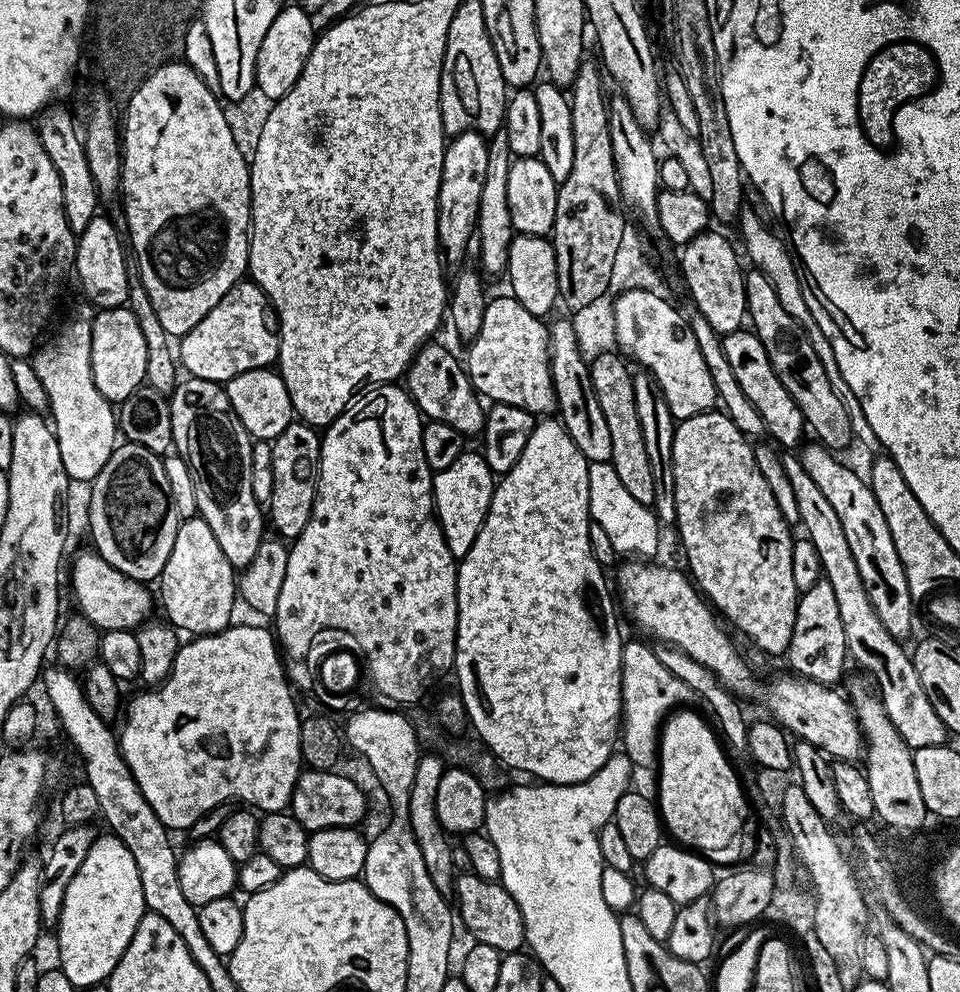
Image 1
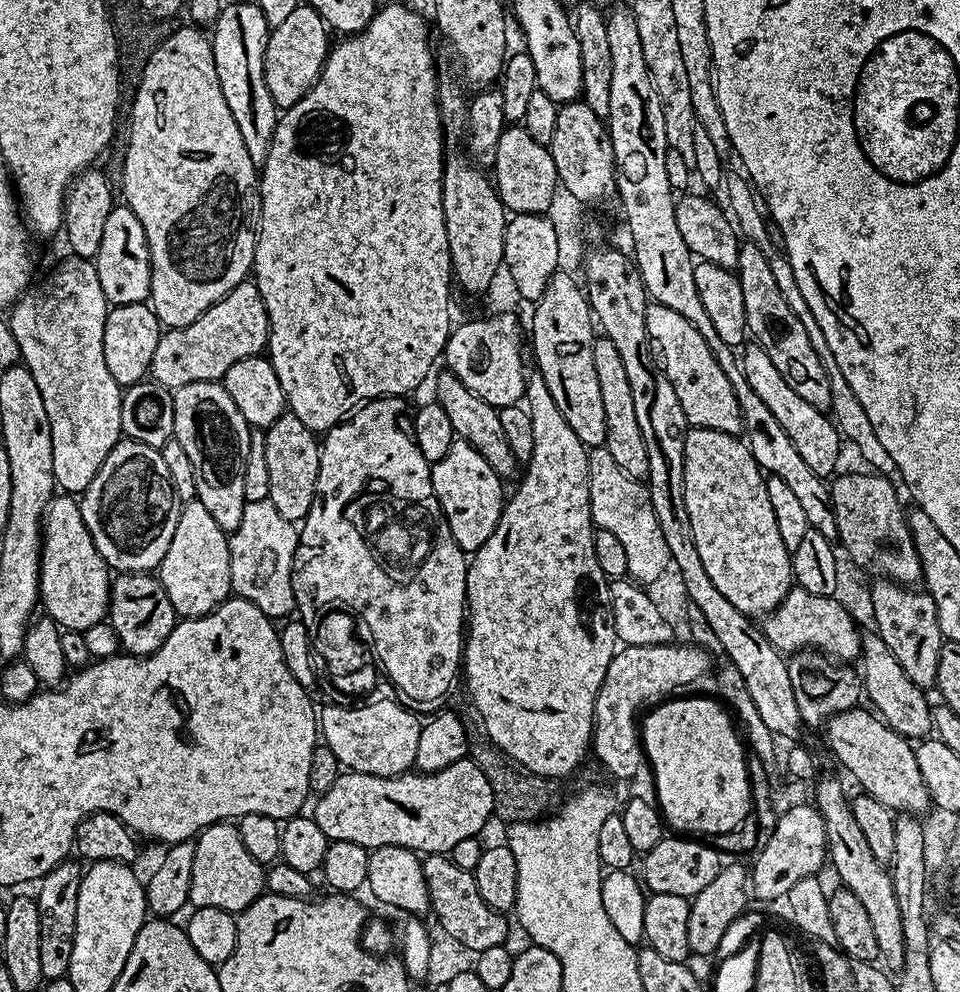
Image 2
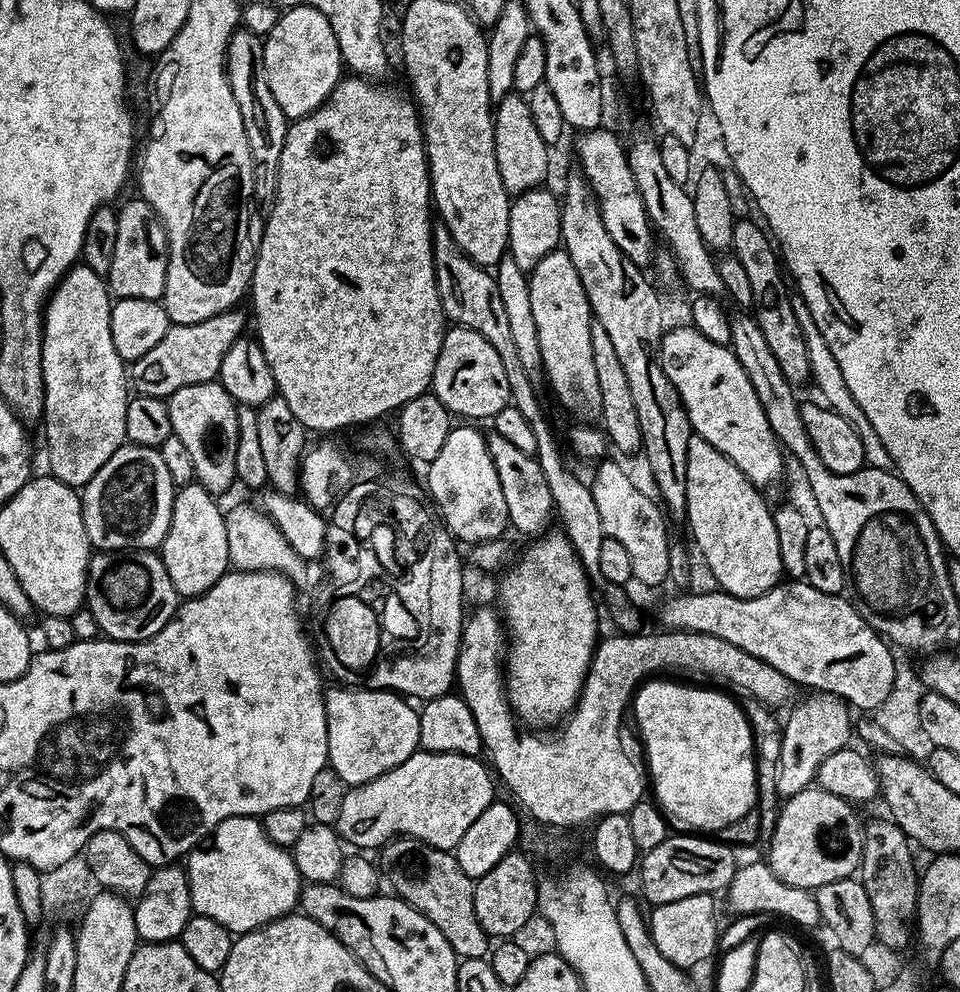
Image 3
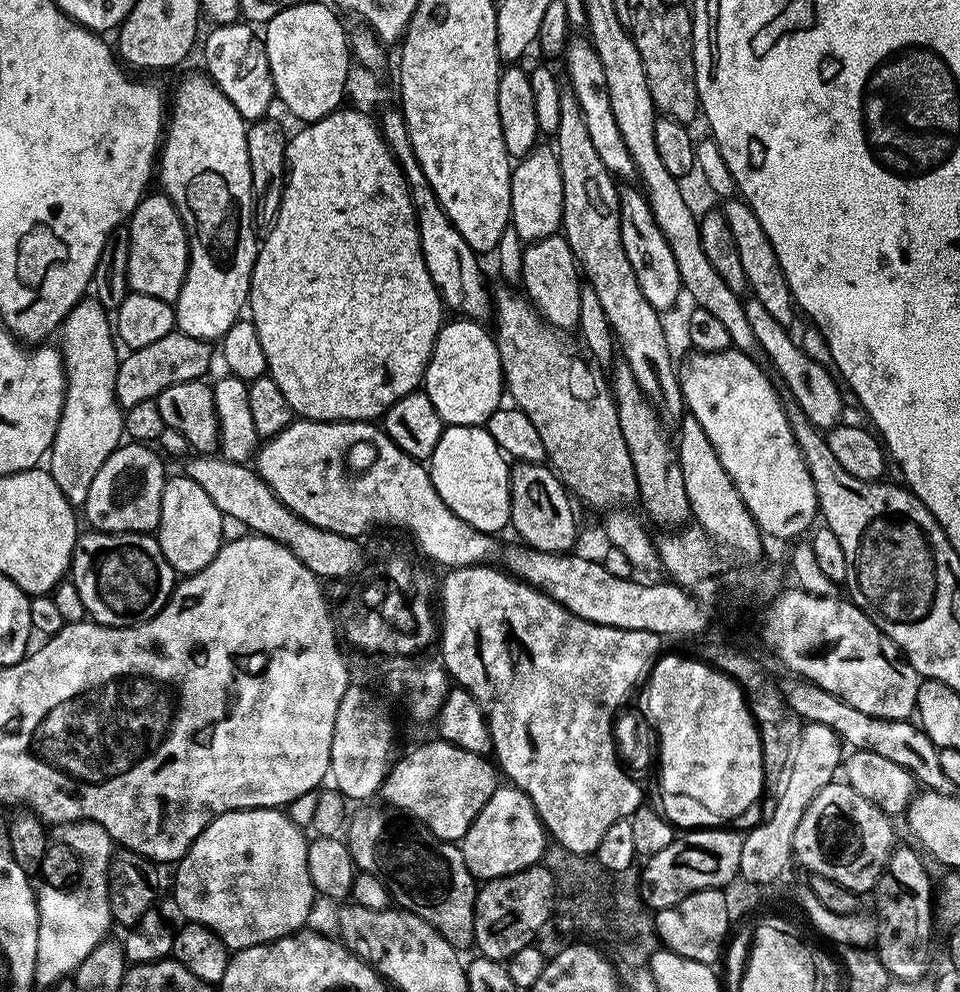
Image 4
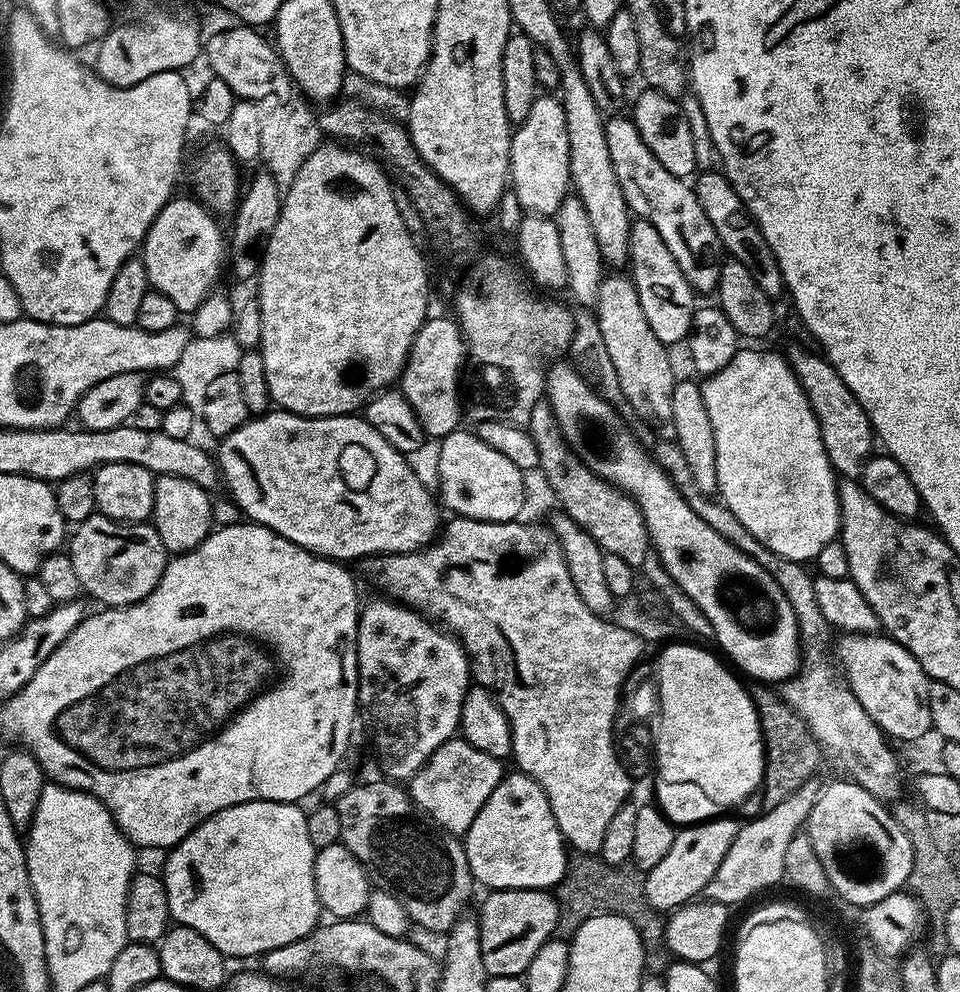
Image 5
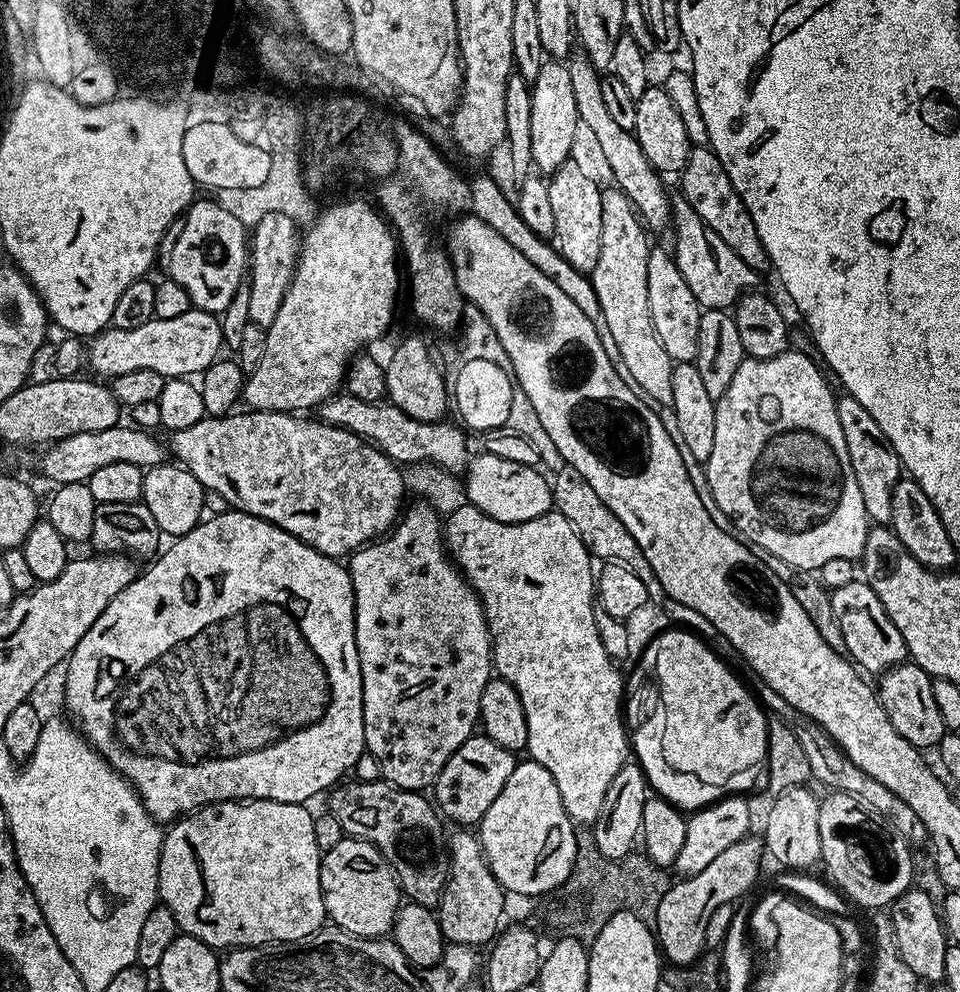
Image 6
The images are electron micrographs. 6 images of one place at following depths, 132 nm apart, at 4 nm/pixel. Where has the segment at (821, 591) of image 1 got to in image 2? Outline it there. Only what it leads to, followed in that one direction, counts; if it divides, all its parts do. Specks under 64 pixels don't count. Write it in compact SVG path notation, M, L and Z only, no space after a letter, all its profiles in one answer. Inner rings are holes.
M819 650L794 652L787 657L790 687L798 702L798 714L805 725L816 728L827 725L839 712L849 712L862 700L862 680L855 667L844 662L833 662Z

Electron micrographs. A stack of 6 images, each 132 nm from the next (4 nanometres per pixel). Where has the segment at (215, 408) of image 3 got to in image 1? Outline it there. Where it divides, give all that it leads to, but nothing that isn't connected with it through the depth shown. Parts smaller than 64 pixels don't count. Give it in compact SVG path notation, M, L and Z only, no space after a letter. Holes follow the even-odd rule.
M181 379L168 405L172 443L188 464L190 478L194 478L197 513L218 538L218 546L222 546L222 554L226 554L233 569L243 570L266 539L266 516L250 487L254 441L232 412L227 391L215 380Z

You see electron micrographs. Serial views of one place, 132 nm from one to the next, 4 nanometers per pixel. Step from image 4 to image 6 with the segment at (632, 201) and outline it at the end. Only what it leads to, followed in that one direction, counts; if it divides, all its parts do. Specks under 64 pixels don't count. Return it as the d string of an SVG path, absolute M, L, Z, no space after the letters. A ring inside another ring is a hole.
M653 247L646 262L646 290L650 293L650 318L658 334L658 342L670 354L673 362L692 362L698 354L698 322L702 311L700 303L690 294L682 270L678 270L676 257L671 251Z

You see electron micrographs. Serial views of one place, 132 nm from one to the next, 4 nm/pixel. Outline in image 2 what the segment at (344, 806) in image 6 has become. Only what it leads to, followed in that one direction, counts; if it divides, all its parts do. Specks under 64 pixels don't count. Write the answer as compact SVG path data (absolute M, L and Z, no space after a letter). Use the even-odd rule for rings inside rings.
M428 854L422 861L426 888L429 890L430 912L436 915L441 928L439 931L443 935L456 938L478 952L490 950L490 946L498 946L507 941L509 917L482 902L482 894L478 894L473 873L462 870L462 866L454 866L451 858L444 854Z

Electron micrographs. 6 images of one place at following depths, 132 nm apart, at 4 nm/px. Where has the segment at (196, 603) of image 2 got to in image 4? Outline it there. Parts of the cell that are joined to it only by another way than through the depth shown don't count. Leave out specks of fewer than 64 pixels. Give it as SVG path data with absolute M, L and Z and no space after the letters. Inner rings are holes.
M187 474L169 475L162 490L162 510L160 521L154 530L156 541L162 546L162 554L166 554L166 562L181 577L192 576L202 566L210 566L224 545L222 536L223 514L214 506L214 498L198 486Z

